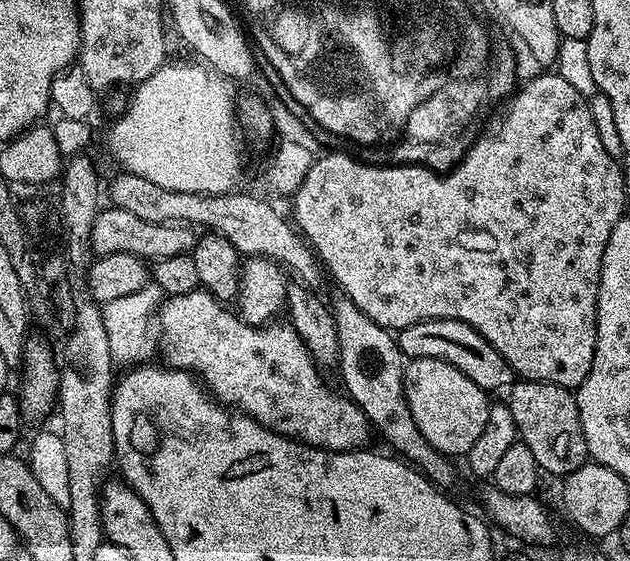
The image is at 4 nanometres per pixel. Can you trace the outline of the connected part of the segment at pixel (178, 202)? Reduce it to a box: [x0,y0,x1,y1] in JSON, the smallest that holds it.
[106,172,322,289]

